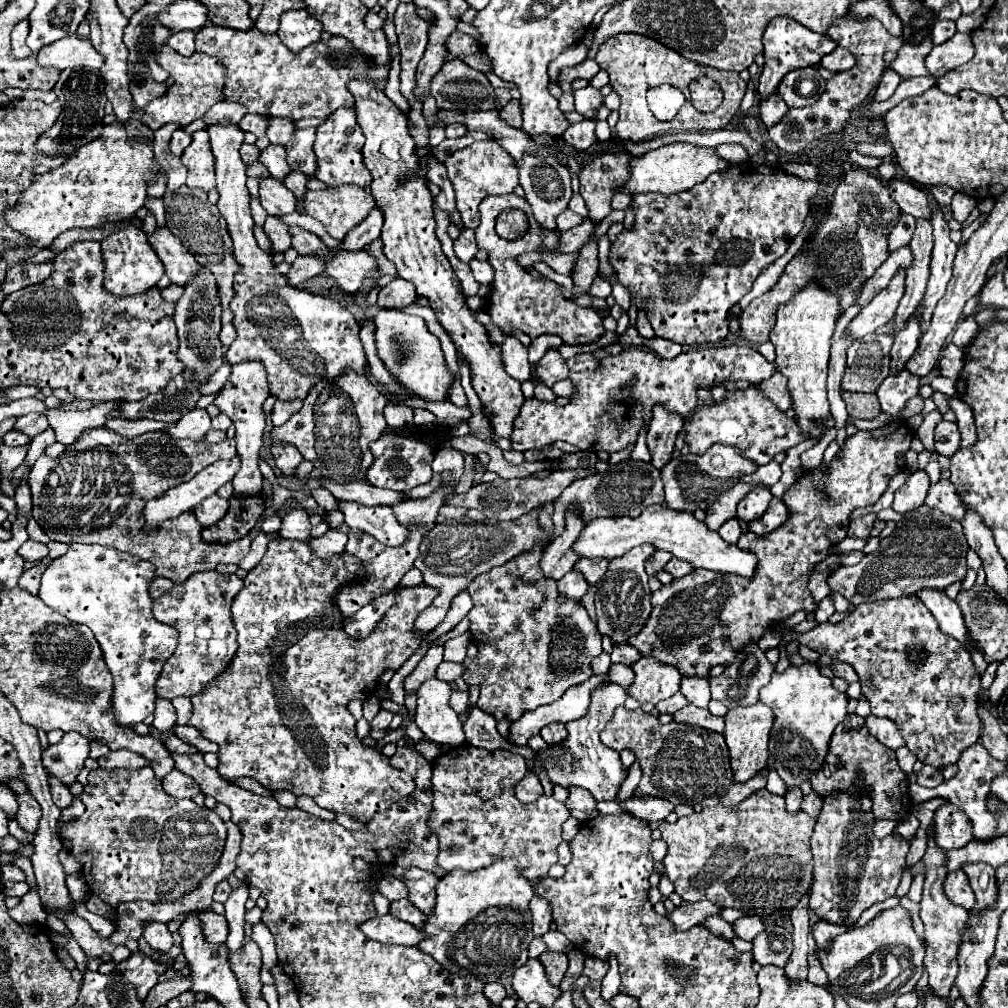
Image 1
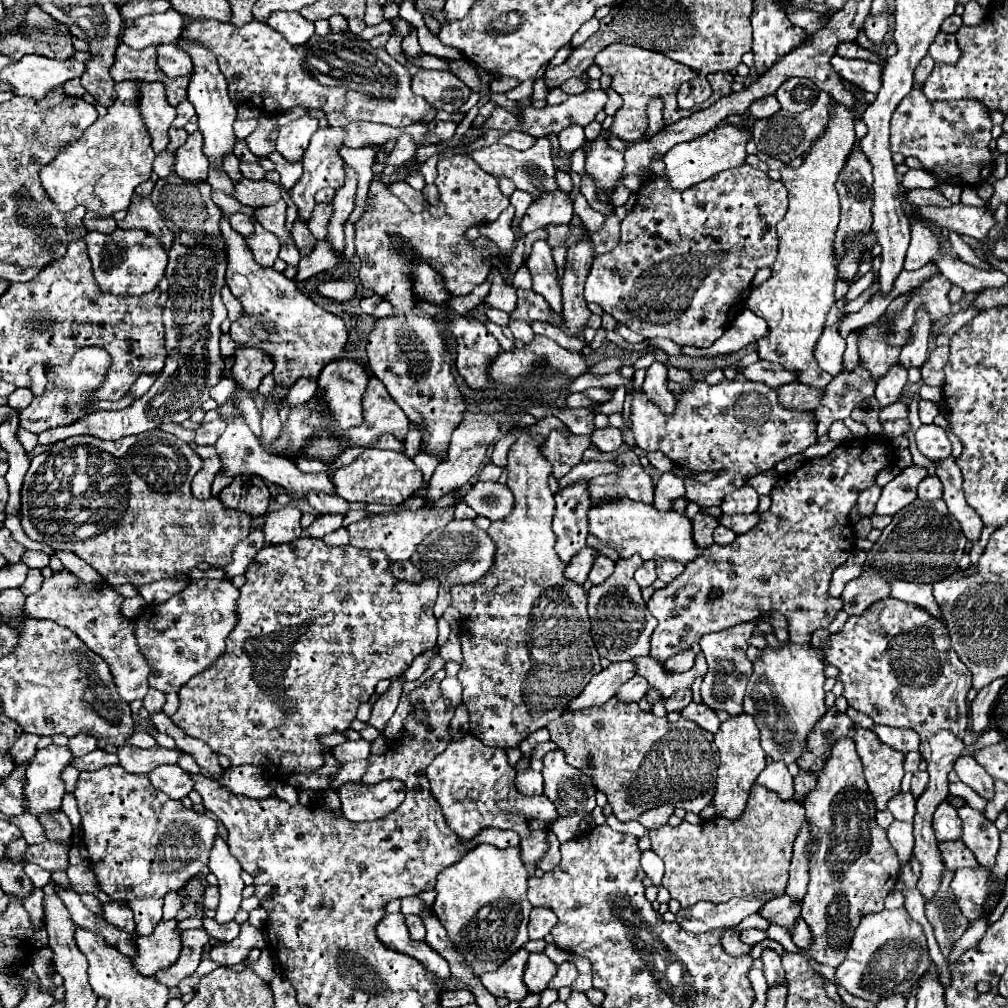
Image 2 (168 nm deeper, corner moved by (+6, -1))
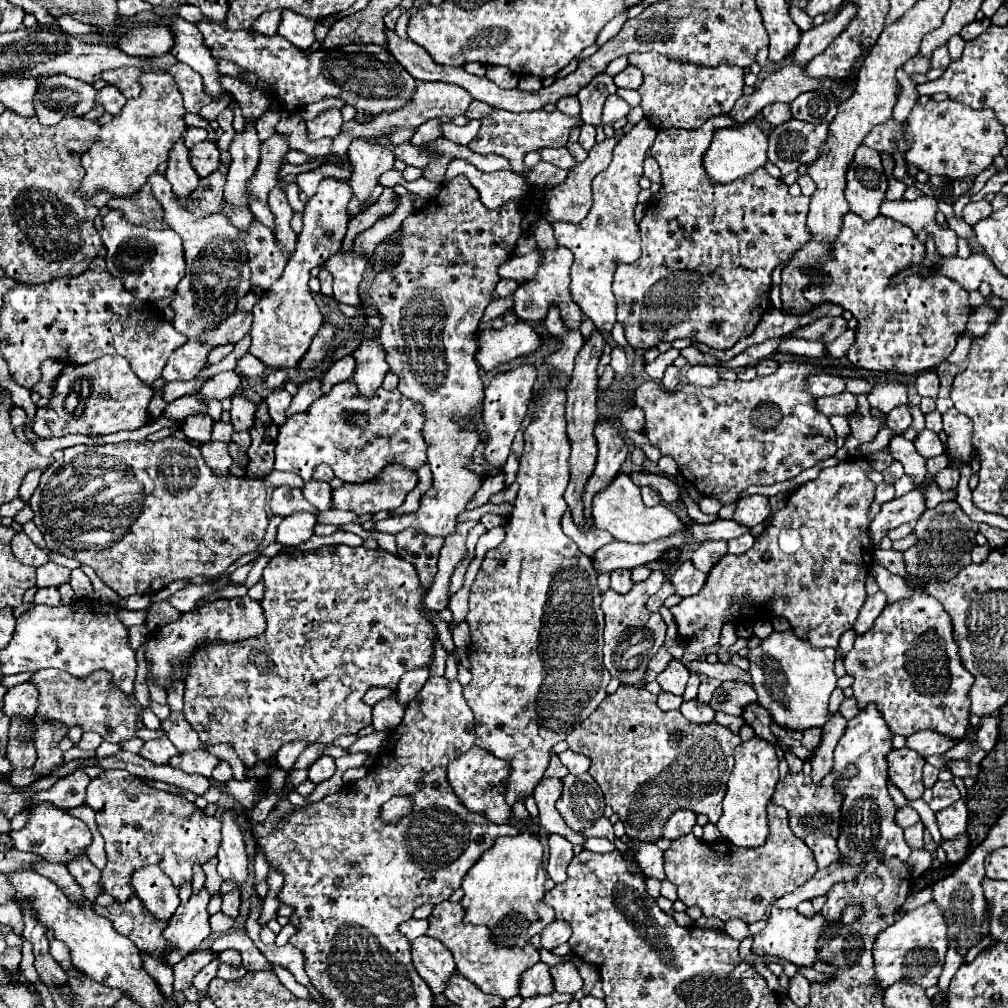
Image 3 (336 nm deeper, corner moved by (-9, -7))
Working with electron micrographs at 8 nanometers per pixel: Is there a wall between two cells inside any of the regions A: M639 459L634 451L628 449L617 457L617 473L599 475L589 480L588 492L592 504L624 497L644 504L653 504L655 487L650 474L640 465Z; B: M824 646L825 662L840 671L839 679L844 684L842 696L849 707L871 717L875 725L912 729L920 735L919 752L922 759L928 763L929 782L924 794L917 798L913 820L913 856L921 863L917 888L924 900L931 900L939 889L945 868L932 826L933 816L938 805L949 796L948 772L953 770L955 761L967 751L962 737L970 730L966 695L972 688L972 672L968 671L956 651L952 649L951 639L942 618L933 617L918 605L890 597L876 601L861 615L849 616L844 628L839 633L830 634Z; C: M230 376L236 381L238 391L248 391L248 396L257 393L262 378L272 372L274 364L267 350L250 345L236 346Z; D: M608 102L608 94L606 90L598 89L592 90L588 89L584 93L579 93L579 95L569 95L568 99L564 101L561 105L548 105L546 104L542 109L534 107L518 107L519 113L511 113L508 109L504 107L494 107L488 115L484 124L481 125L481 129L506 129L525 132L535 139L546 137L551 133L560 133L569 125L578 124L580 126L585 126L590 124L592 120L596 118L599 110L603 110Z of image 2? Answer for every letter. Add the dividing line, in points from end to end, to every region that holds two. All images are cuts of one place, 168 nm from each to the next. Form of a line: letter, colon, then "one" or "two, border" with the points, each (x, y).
A: one
B: one
C: one
D: one

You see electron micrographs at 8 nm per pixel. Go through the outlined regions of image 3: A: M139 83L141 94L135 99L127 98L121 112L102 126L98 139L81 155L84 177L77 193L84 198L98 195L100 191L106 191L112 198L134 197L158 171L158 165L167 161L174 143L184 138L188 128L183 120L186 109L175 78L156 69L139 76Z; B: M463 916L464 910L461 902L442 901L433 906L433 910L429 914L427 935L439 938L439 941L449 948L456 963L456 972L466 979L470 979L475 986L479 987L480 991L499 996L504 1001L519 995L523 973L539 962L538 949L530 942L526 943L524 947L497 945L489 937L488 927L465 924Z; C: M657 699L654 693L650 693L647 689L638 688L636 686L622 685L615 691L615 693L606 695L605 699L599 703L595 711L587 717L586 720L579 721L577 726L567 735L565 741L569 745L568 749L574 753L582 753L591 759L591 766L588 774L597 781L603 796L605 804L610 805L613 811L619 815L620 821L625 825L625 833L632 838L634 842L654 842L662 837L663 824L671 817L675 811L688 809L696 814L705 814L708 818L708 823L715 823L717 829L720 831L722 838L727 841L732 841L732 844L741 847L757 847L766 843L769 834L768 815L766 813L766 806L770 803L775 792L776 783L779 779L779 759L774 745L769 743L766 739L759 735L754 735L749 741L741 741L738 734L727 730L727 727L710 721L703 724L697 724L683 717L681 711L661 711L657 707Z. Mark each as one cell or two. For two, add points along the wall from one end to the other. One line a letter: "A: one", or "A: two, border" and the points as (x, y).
A: one
B: one
C: two, border (742, 742), (732, 752), (733, 766), (726, 780), (722, 812), (716, 824)

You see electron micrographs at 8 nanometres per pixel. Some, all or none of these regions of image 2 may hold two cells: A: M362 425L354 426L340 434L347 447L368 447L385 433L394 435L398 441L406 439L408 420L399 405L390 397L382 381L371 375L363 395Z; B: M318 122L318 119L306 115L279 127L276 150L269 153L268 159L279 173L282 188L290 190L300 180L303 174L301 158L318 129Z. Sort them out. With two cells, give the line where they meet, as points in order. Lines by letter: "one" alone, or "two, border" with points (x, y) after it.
A: one
B: two, border (274, 150), (287, 160), (300, 161)

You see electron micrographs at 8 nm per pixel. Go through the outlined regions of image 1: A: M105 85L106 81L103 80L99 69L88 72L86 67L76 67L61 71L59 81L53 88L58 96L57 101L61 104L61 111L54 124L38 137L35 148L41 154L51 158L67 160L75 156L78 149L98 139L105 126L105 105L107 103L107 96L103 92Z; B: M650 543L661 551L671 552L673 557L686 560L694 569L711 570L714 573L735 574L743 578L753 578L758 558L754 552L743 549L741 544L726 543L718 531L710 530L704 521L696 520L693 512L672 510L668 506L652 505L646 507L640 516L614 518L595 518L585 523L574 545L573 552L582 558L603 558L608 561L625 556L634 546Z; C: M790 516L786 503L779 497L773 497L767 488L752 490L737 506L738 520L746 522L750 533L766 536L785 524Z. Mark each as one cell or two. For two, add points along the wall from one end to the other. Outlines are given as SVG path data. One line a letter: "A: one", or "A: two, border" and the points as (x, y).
A: one
B: one
C: two, border (773, 497), (764, 513), (748, 524)

